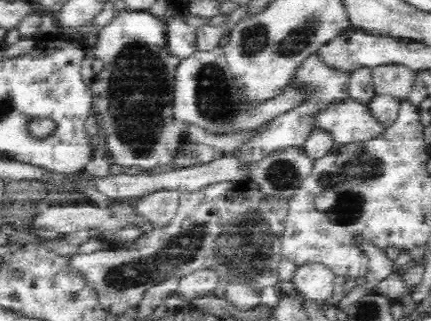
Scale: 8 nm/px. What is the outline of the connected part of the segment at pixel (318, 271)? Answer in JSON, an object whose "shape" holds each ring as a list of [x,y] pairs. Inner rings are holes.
{"shape":[[[308,262],[297,265],[288,280],[299,297],[318,302],[331,295],[336,276],[326,263]]]}

